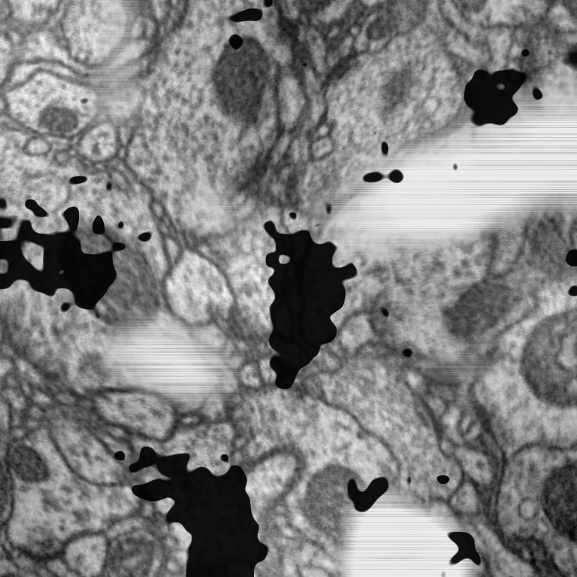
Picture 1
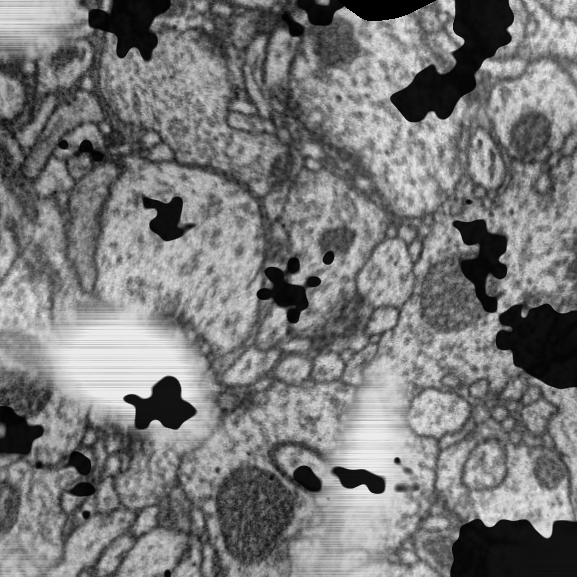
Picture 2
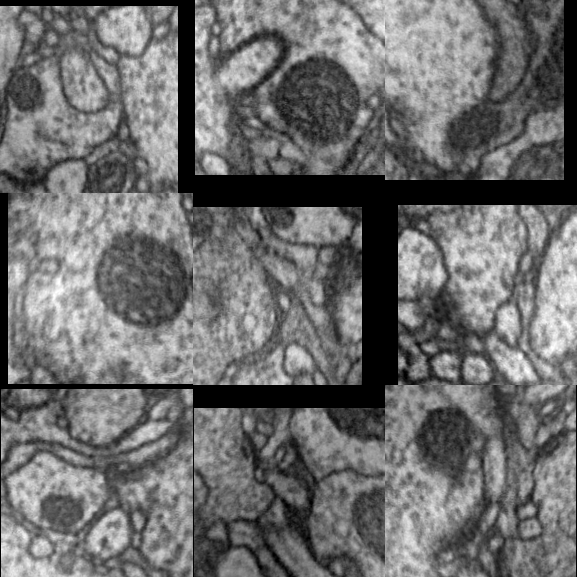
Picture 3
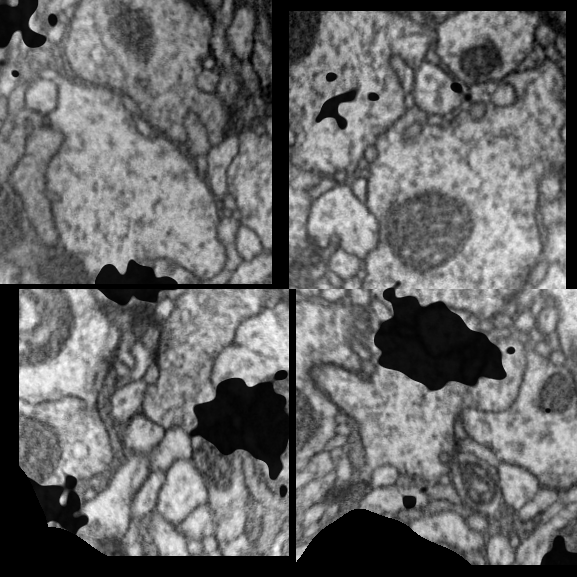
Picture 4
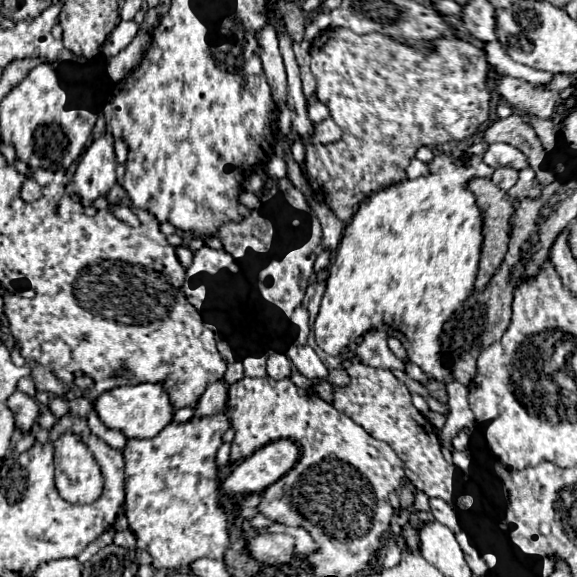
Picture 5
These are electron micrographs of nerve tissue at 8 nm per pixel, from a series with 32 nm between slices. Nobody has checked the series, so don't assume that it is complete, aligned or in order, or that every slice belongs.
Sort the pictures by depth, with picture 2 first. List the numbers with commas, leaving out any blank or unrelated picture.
2, 5, 3, 1, 4

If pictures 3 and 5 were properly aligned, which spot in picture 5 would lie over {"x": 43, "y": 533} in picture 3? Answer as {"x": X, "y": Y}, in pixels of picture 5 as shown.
{"x": 32, "y": 174}

